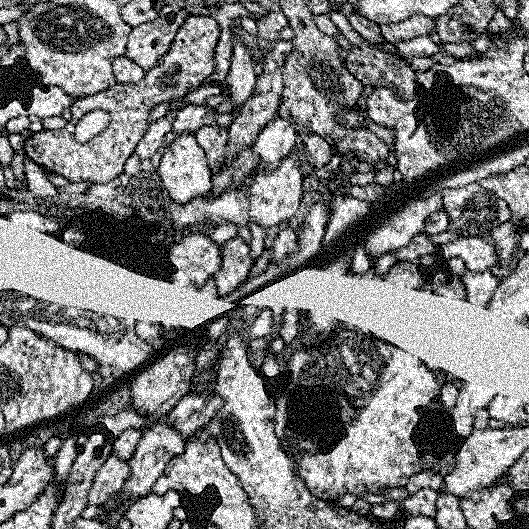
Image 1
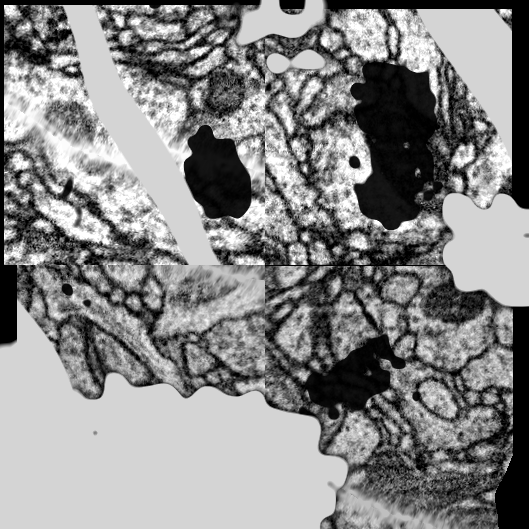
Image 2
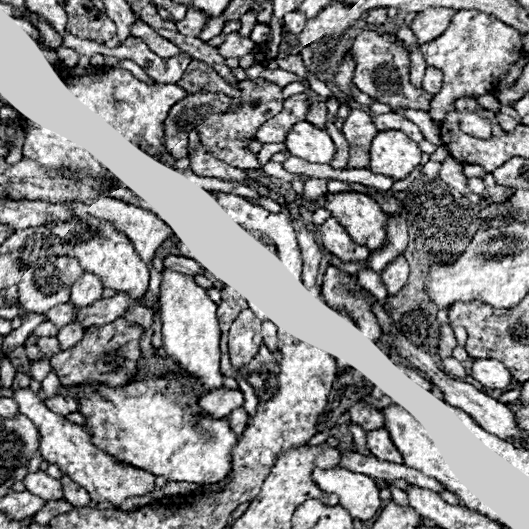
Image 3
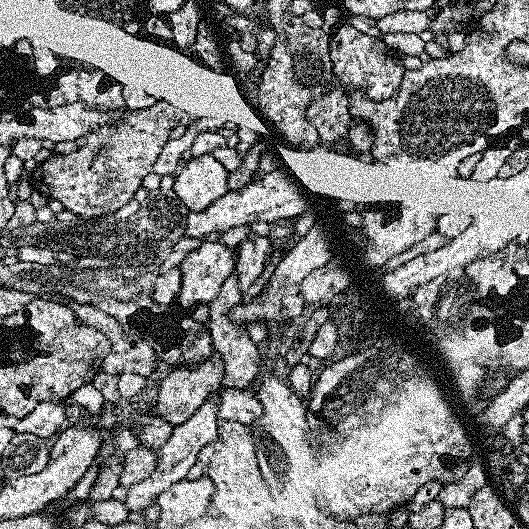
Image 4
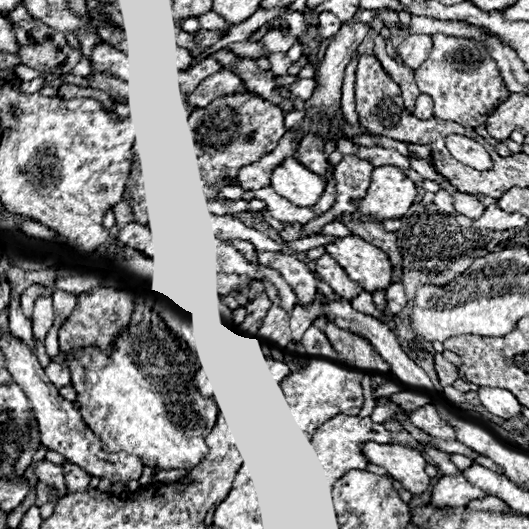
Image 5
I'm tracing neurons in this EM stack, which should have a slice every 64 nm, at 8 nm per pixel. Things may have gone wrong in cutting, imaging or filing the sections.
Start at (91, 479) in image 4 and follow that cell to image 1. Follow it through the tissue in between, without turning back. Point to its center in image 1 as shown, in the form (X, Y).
(66, 453)

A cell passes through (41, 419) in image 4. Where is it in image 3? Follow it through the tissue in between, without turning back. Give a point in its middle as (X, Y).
(489, 373)

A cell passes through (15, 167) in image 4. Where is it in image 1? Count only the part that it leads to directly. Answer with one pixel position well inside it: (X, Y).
(3, 150)

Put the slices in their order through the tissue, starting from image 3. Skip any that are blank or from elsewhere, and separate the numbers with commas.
3, 5, 2, 1, 4

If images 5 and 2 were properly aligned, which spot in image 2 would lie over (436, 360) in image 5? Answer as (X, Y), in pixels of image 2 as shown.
(190, 350)

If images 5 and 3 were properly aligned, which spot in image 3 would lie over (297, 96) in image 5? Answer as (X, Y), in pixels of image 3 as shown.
(293, 69)

